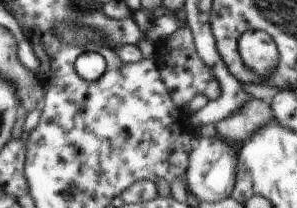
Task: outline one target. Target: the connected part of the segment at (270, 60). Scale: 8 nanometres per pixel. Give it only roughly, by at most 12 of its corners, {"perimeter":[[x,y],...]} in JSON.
{"perimeter":[[246,31],[239,55],[265,83],[279,64],[269,33]]}

